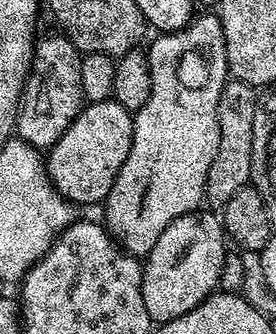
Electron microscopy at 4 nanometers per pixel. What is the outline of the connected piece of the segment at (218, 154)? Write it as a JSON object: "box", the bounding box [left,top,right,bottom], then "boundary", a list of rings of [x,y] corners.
{"box":[205,79,259,206],"boundary":[[[230,79],[219,94],[217,107],[217,121],[219,122],[219,150],[215,150],[215,162],[211,162],[211,170],[207,174],[205,183],[205,200],[208,203],[224,206],[235,194],[235,190],[246,187],[250,183],[253,171],[251,170],[251,146],[253,145],[253,131],[255,130],[255,110],[259,103],[258,93],[252,84],[245,84],[242,80]]]}

